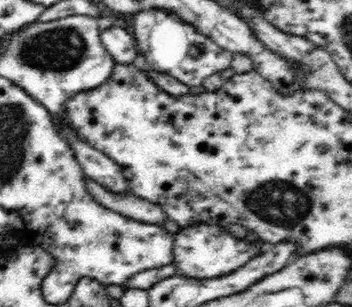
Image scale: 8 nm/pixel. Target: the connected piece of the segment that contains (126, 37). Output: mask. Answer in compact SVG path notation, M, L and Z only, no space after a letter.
M123 24L101 30L100 38L116 63L131 64L139 55L136 39L125 30Z

